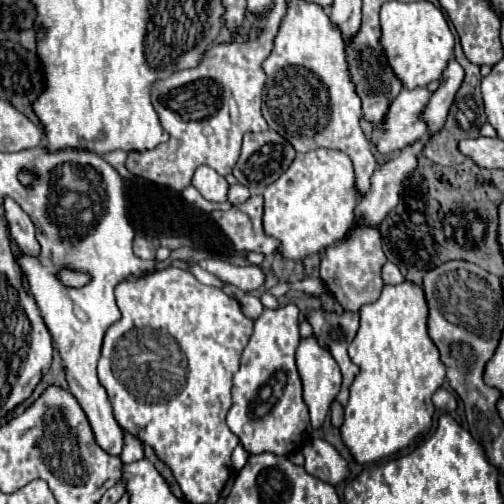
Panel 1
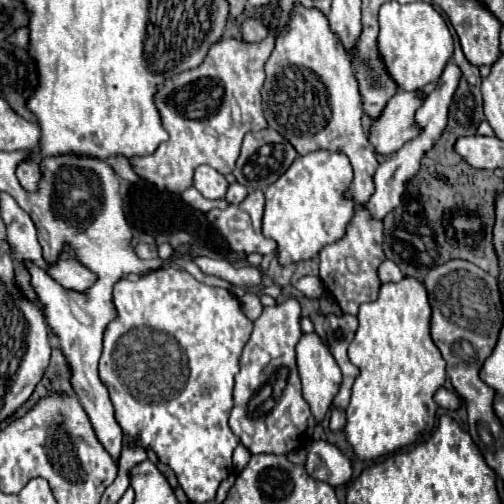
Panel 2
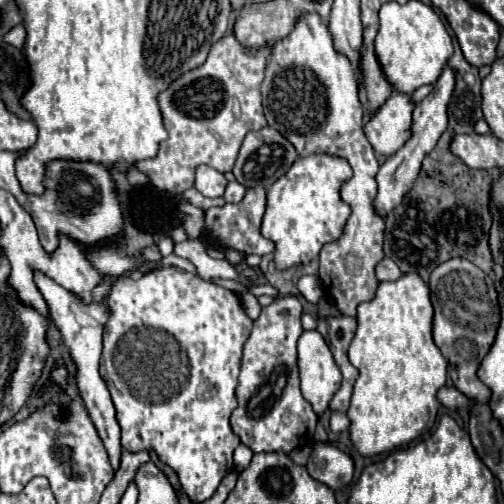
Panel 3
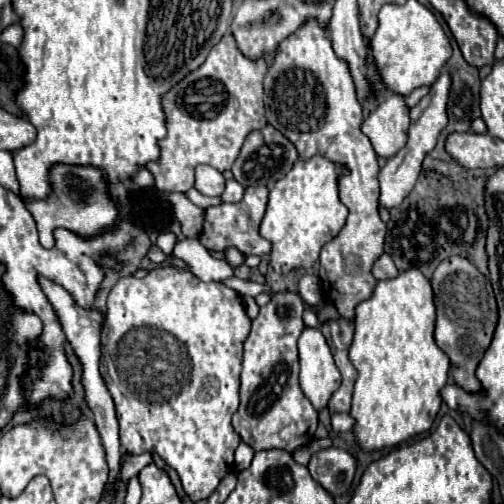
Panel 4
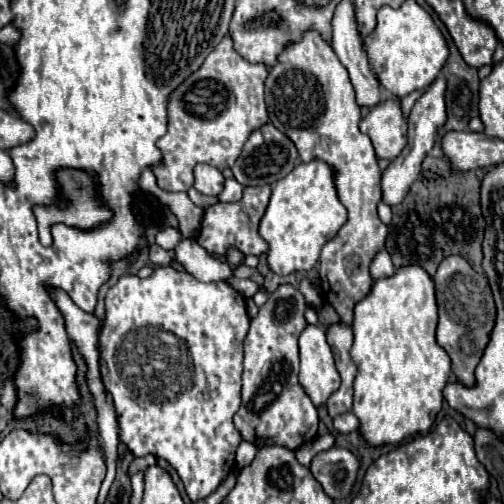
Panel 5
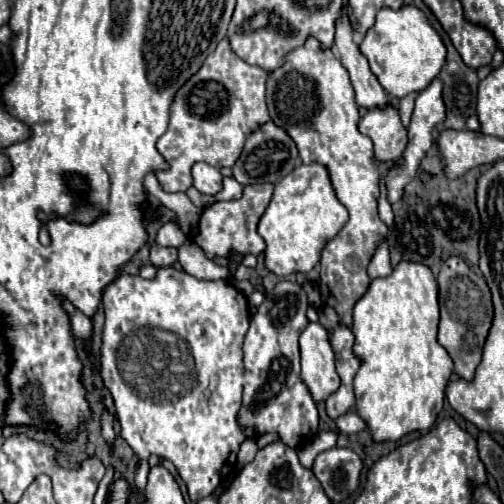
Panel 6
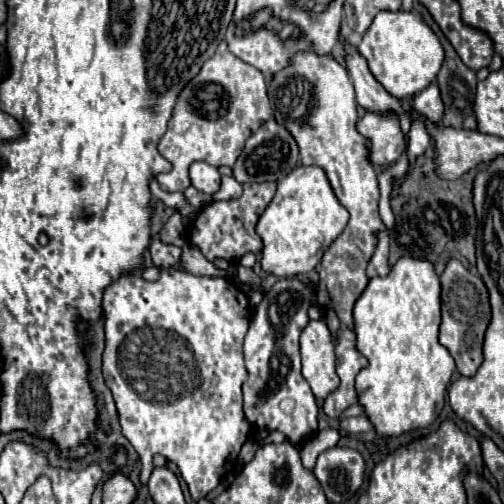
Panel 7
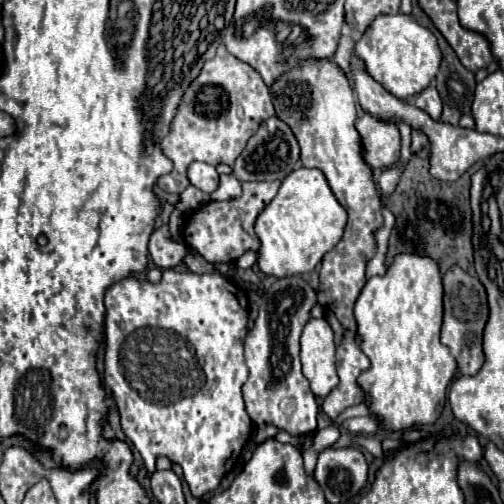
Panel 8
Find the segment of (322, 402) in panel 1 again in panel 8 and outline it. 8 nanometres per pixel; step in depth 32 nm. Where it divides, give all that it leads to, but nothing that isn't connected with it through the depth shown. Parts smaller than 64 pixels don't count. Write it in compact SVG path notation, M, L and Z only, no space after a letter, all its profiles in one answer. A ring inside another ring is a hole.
M310 318L302 330L300 338L302 350L302 372L310 382L310 388L316 396L328 396L330 390L338 384L336 376L336 344L330 324L320 318Z

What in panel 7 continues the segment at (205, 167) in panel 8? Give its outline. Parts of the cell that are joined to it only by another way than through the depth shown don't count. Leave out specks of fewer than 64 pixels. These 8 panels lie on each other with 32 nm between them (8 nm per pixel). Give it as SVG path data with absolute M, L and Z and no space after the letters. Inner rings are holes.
M194 162L190 166L190 180L192 180L194 188L198 188L200 192L206 192L206 194L214 194L220 188L218 168L214 168L206 162Z

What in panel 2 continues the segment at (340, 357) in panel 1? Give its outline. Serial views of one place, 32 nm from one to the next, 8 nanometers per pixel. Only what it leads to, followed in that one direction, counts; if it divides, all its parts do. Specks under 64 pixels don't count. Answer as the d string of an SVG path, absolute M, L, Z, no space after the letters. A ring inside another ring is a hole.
M316 314L312 320L314 320L318 336L330 348L332 356L336 358L336 362L338 362L338 366L342 370L344 380L342 380L340 392L332 400L332 408L344 410L344 408L348 408L352 384L354 384L354 380L358 376L358 368L348 360L348 354L346 354L348 344L352 342L352 338L356 334L358 320L356 320L356 316L350 316L350 314L342 314L342 316L334 316L334 314L322 316L322 314Z

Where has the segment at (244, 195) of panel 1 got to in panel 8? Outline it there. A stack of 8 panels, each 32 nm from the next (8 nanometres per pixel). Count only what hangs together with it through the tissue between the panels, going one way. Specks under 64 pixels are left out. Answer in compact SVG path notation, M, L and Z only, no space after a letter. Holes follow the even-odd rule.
M222 174L218 188L210 194L212 200L232 200L242 194L240 190L240 180L236 180L234 174Z

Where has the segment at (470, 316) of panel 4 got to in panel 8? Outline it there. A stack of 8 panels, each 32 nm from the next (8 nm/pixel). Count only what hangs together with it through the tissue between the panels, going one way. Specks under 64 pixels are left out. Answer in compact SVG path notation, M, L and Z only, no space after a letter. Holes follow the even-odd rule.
M452 266L444 274L444 324L442 324L442 342L450 348L452 356L458 362L462 374L476 374L484 364L484 350L482 350L482 332L488 320L488 302L484 286L478 278L470 276L468 272Z

